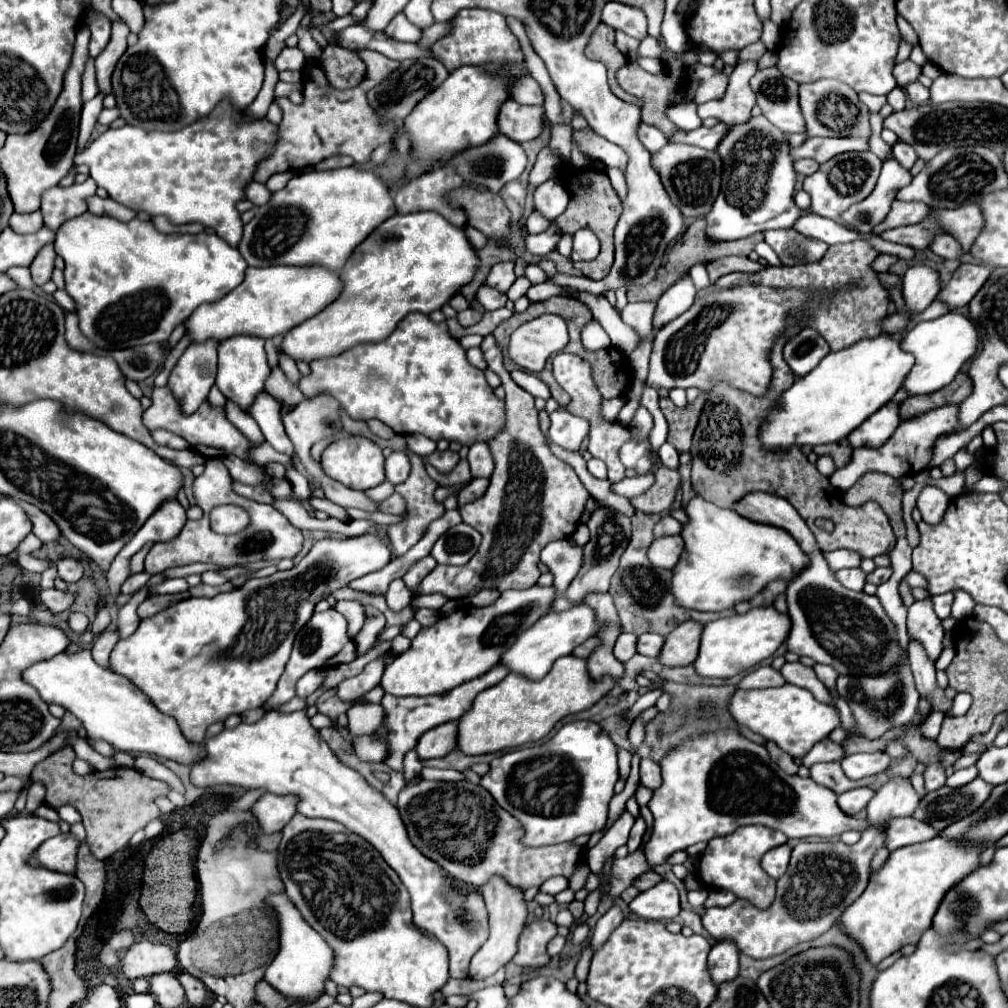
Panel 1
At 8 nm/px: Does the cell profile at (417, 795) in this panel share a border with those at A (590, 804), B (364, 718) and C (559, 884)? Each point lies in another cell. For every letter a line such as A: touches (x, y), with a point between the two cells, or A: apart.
A: touches (519, 821)
B: apart
C: touches (551, 877)

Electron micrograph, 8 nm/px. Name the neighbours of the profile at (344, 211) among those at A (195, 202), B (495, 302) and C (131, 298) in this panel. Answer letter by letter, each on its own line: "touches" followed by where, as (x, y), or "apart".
A: touches (242, 235)
B: apart
C: touches (243, 257)

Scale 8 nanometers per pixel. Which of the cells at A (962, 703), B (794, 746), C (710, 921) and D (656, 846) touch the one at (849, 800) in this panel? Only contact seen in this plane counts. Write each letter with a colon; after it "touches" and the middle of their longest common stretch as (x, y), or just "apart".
A: apart
B: apart
C: touches (871, 799)
D: touches (842, 809)

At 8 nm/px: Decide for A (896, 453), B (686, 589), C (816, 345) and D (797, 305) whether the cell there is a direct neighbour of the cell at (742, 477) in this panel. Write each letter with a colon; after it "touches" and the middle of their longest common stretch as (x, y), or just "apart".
A: touches (833, 485)
B: touches (713, 503)
C: touches (786, 361)
D: touches (748, 392)

